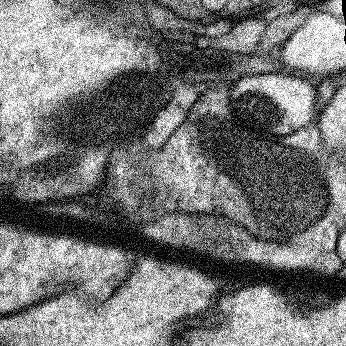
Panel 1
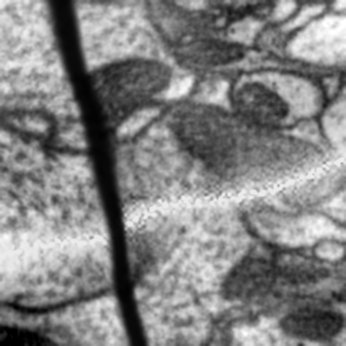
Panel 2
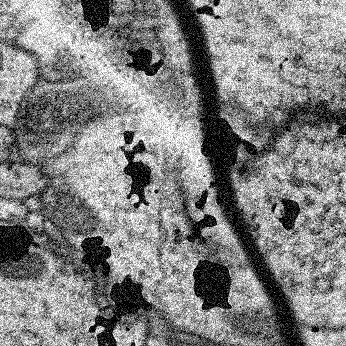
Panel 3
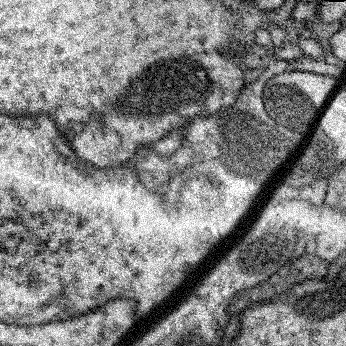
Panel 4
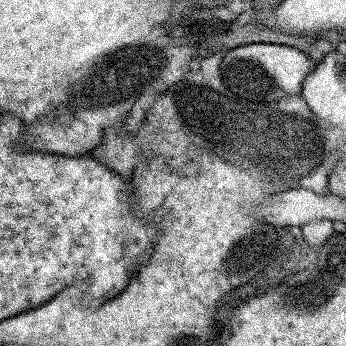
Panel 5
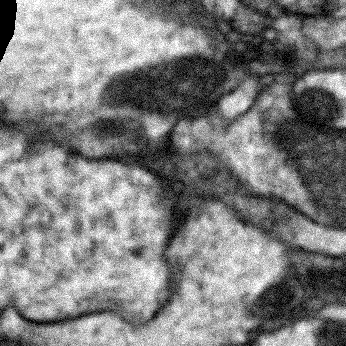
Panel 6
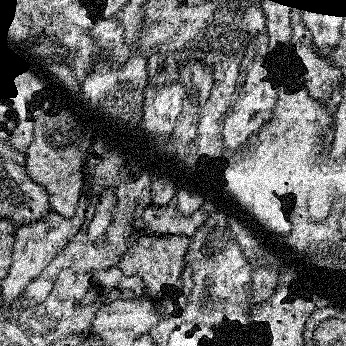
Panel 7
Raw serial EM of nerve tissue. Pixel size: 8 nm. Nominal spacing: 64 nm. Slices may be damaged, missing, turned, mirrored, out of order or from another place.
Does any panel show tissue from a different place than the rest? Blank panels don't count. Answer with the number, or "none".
7

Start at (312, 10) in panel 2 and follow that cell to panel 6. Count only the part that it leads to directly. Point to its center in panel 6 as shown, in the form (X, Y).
(330, 36)

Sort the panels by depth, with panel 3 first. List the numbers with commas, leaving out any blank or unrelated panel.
3, 4, 5, 2, 1, 6

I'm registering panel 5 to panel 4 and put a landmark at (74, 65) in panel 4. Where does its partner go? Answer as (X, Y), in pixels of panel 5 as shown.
(39, 60)

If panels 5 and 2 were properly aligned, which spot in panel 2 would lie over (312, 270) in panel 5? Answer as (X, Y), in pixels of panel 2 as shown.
(326, 293)

